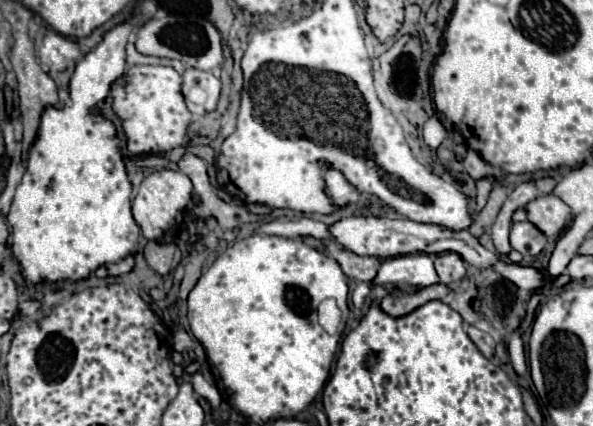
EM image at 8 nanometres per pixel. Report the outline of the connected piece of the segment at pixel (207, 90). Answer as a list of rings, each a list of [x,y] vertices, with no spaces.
[[[186,69],[182,73],[182,95],[192,113],[210,113],[220,97],[220,79],[208,71]]]

